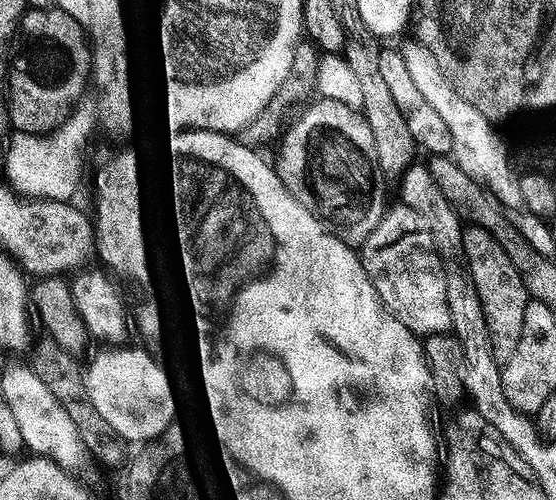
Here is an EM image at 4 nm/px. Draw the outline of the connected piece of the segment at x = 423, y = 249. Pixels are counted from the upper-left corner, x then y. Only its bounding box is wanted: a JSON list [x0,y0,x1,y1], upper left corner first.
[359,202,452,338]

